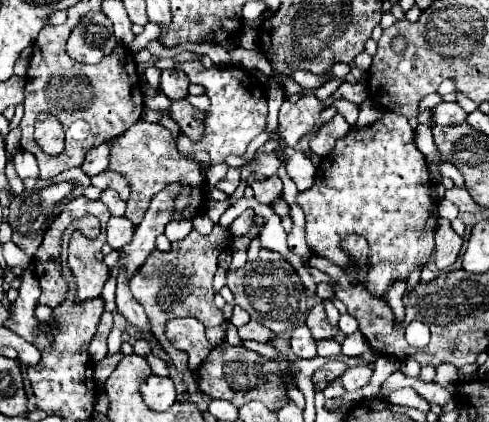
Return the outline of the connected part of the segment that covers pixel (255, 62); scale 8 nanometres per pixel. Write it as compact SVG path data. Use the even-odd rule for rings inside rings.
M233 47L228 50L231 60L245 70L259 69L271 77L273 70L265 55L259 50L245 50L242 47Z

